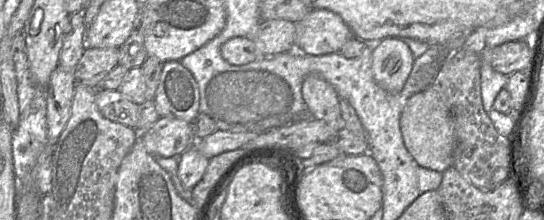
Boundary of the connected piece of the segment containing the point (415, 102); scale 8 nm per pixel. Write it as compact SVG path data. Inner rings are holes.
M428 87L408 99L401 113L400 129L405 147L419 166L441 173L452 166L455 146L454 123L437 91Z

